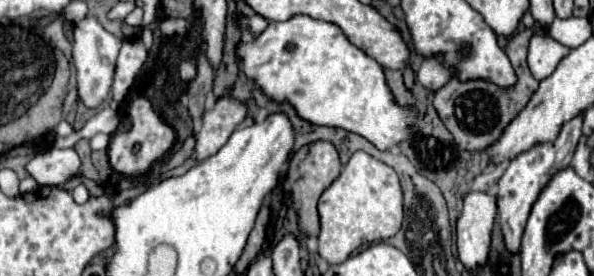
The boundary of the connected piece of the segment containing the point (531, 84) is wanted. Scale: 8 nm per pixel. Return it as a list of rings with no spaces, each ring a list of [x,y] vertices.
[[[535,23],[533,29],[525,29],[523,33],[517,33],[517,35],[513,35],[509,39],[507,55],[509,55],[509,59],[511,59],[511,63],[515,67],[517,77],[519,77],[519,81],[517,81],[517,85],[513,89],[501,89],[501,87],[489,83],[489,81],[459,83],[453,77],[445,87],[441,87],[435,93],[433,107],[437,109],[443,125],[449,129],[449,133],[453,135],[459,149],[483,151],[485,147],[489,147],[493,141],[497,141],[497,137],[501,135],[505,125],[527,105],[533,91],[537,91],[539,81],[531,75],[531,71],[527,67],[527,45],[529,45],[529,37],[533,33],[545,33],[545,31],[543,31],[543,27],[539,23]]]

